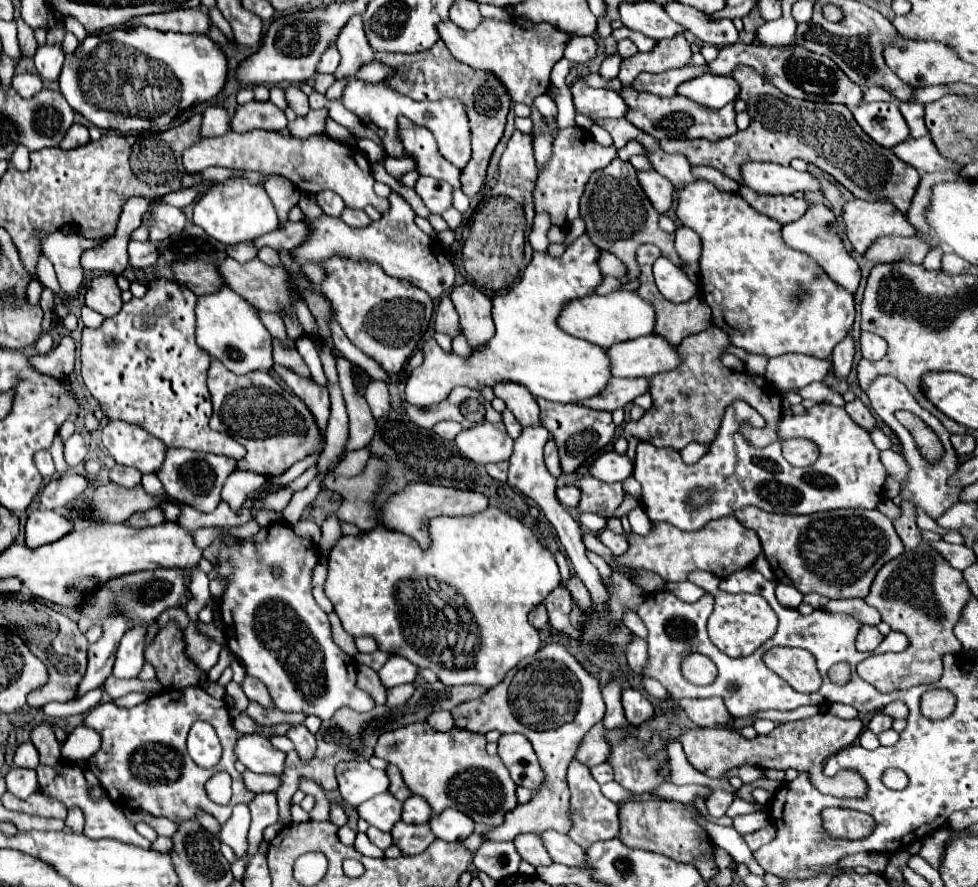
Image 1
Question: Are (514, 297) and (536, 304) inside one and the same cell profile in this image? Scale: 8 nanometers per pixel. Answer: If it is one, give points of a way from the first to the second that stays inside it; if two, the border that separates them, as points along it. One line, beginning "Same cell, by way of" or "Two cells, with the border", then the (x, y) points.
Same cell, by way of (522, 304)

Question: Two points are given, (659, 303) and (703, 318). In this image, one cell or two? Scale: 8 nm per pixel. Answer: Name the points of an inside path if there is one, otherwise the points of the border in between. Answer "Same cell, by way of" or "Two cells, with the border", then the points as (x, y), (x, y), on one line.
Same cell, by way of (692, 323)

